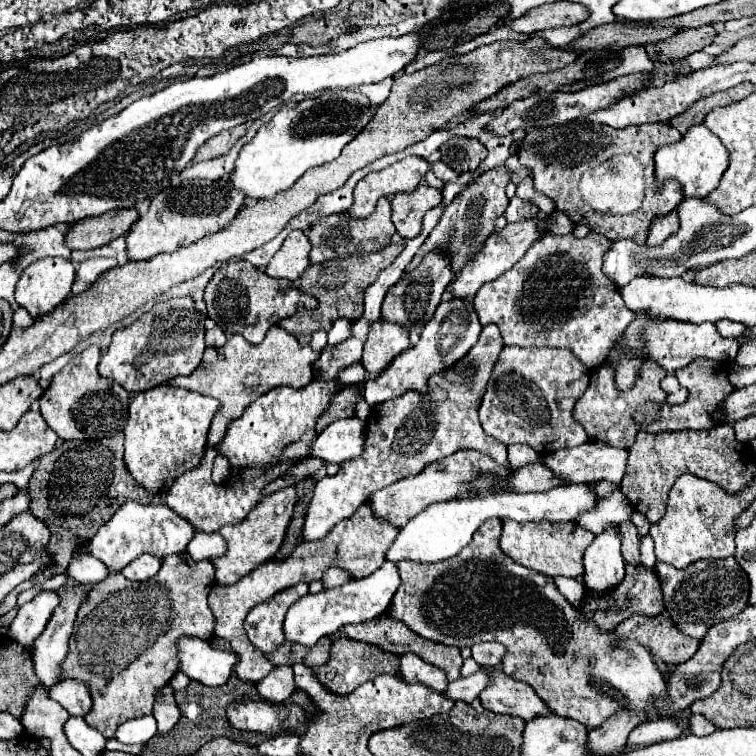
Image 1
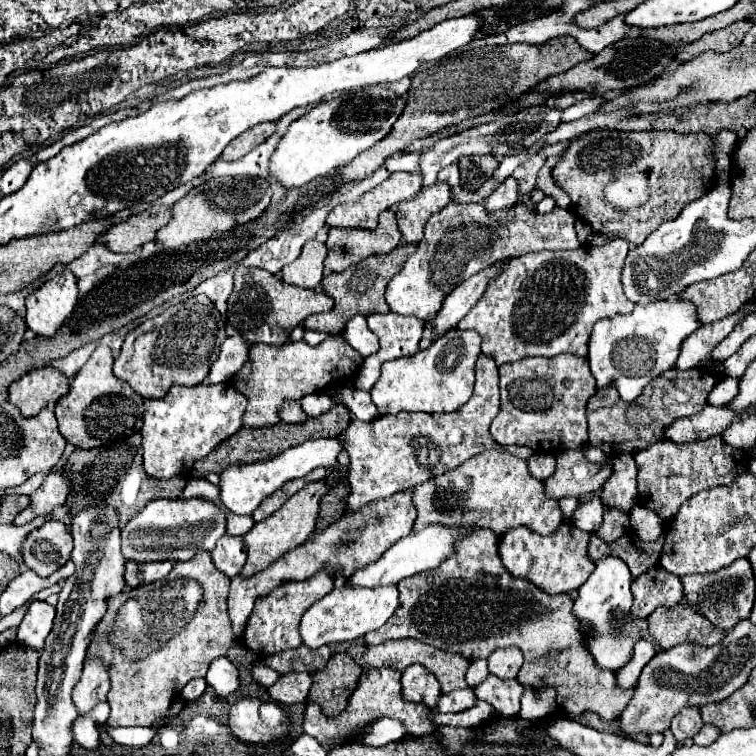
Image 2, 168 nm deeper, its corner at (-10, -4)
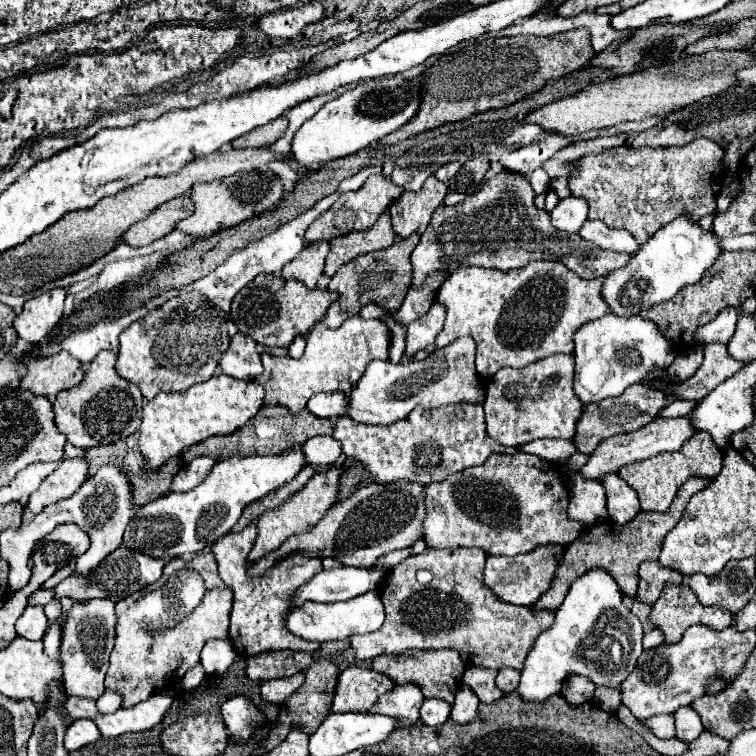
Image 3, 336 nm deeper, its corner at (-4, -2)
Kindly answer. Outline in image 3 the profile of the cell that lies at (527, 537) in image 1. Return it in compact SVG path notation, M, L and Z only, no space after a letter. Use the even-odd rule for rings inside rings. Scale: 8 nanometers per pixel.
M548 545L548 547L534 549L534 553L526 553L520 557L488 557L482 583L496 595L496 599L504 603L534 605L538 597L544 593L544 589L548 589L562 555L564 555L564 547Z

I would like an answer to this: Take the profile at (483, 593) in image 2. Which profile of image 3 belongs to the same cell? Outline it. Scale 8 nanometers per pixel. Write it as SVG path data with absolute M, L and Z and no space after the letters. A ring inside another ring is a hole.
M460 547L460 549L426 549L420 555L412 555L400 565L396 565L388 577L382 581L382 593L380 599L386 609L386 621L384 625L368 635L352 635L350 645L354 649L354 655L358 661L374 659L378 655L400 655L408 649L456 649L462 657L462 661L468 665L484 665L488 669L522 669L524 657L528 655L528 649L532 647L532 641L536 635L540 635L548 625L552 625L554 613L532 613L532 609L524 609L518 605L504 605L502 601L496 601L492 593L486 593L482 581L486 555L482 549L476 547ZM428 569L434 579L428 585L418 585L416 571Z

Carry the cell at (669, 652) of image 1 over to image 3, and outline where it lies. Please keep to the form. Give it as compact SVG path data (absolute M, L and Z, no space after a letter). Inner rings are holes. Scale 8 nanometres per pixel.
M668 583L660 595L660 599L654 603L652 607L652 613L650 613L650 621L654 627L658 627L660 631L664 631L664 637L666 637L666 643L678 643L684 635L684 631L690 627L690 625L696 625L696 623L702 623L702 625L708 625L716 631L722 631L726 627L732 625L732 613L726 611L726 609L718 609L718 607L706 607L698 601L696 593L688 587L688 585L672 585Z

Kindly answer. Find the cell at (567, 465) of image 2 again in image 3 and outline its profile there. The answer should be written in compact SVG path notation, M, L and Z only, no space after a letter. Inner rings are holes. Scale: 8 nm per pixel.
M676 417L676 419L654 419L652 423L648 423L646 427L626 433L626 435L616 435L610 439L600 441L600 445L594 449L594 453L590 455L588 463L582 467L582 475L588 479L600 479L608 473L616 473L622 465L628 465L632 461L642 461L648 457L654 457L658 453L664 451L676 451L684 445L684 441L688 437L692 437L694 429L692 425L688 425L688 417Z

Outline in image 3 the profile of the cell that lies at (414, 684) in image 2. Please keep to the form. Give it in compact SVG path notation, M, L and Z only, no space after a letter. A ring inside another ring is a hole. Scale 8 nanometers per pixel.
M396 685L392 691L384 693L368 713L388 715L398 721L396 727L412 727L418 721L418 709L424 697L416 685Z

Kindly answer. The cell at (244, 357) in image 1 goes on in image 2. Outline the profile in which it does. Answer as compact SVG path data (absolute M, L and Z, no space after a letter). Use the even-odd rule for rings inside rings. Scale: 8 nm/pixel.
M340 335L328 337L316 347L304 341L286 341L280 347L252 345L248 361L230 381L230 385L238 393L242 393L248 401L242 417L242 425L252 429L276 425L278 423L276 409L284 399L296 401L308 393L316 393L326 385L332 385L332 381L340 383L346 377L354 375L362 365L362 361L364 361L362 355L358 355L358 351L354 351Z

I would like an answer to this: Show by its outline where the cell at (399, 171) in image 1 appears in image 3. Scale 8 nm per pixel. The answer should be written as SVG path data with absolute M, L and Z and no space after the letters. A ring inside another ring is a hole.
M372 175L366 179L366 183L358 189L358 191L350 191L350 193L344 193L338 197L338 201L328 209L324 211L318 219L314 219L310 223L310 227L306 229L306 243L318 243L318 241L332 241L334 237L340 237L340 235L348 235L352 231L368 231L374 221L384 213L384 209L396 201L404 191L402 189L396 189L396 185L388 185L388 179L382 177L382 175Z

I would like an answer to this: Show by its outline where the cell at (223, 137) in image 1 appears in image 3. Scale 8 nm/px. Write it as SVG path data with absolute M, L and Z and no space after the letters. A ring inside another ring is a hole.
M278 117L278 119L272 119L270 123L266 125L260 125L252 131L248 131L246 135L238 137L236 141L232 141L234 149L248 149L248 147L266 147L274 141L278 141L288 129L288 119L286 117Z

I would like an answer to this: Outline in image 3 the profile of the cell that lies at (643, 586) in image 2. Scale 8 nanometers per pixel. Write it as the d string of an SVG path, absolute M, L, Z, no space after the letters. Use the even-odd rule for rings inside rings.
M644 561L638 569L638 577L640 577L640 585L638 585L638 601L644 601L648 605L654 605L656 599L660 597L664 585L668 581L672 583L682 583L682 575L676 573L674 569L668 569L664 565L660 565L658 561Z

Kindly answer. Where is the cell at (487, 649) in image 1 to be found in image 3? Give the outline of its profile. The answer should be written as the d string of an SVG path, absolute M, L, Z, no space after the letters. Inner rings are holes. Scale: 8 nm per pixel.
M500 669L498 671L496 685L504 695L514 693L518 687L518 681L520 681L520 671L514 671L514 669Z

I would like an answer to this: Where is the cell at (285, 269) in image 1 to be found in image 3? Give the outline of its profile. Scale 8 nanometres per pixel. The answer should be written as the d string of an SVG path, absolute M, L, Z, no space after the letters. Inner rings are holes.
M320 241L320 245L304 247L302 253L298 253L296 259L292 259L282 269L282 277L302 281L308 289L314 289L318 277L324 271L324 259L328 255L328 249L330 249L328 241Z

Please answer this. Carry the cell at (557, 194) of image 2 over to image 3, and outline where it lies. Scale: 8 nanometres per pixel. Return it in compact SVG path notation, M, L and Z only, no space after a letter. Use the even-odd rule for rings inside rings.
M618 133L618 135L608 135L608 137L596 137L588 141L578 141L570 143L568 147L560 149L550 161L544 163L544 171L552 179L552 189L558 193L558 197L568 197L570 187L568 181L572 177L572 167L588 153L602 153L606 149L614 149L624 145L628 139L628 133Z

